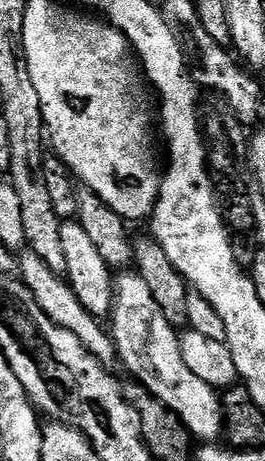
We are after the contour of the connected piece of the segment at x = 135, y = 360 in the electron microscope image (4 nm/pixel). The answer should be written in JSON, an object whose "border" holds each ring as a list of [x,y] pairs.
{"border":[[[124,273],[115,280],[114,284],[112,336],[117,358],[126,364],[127,371],[140,382],[143,389],[148,390],[156,400],[164,402],[176,416],[182,418],[182,424],[190,434],[196,435],[197,440],[199,437],[199,442],[217,442],[224,433],[224,401],[219,390],[204,383],[204,379],[200,379],[197,375],[192,375],[188,363],[184,363],[179,330],[165,319],[164,313],[152,296],[152,291],[148,288],[148,283],[144,282],[137,273]]]}

